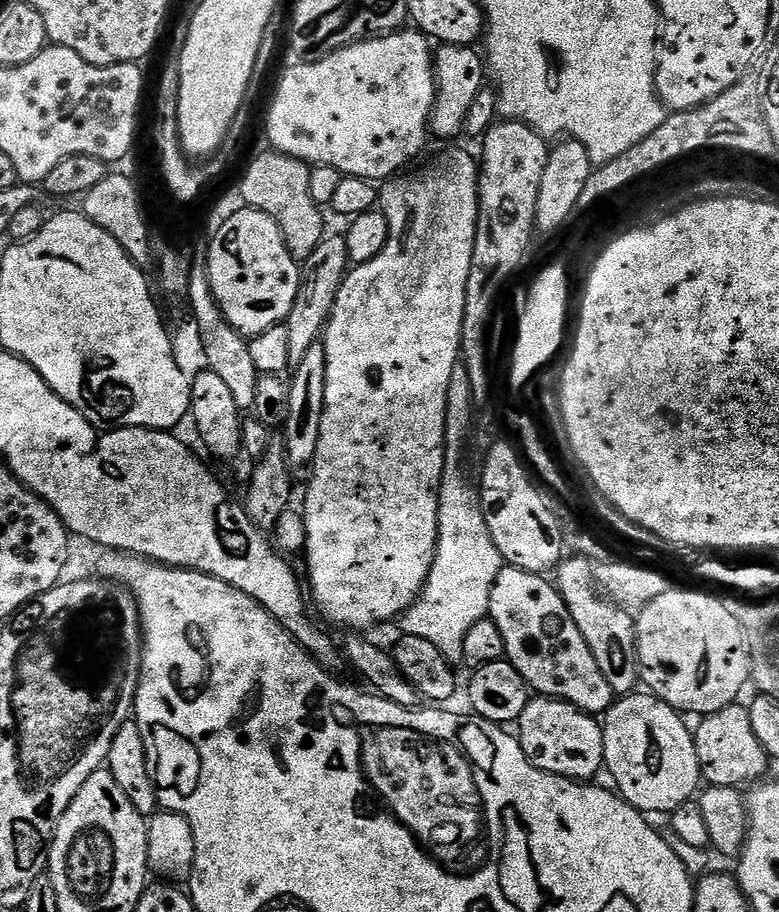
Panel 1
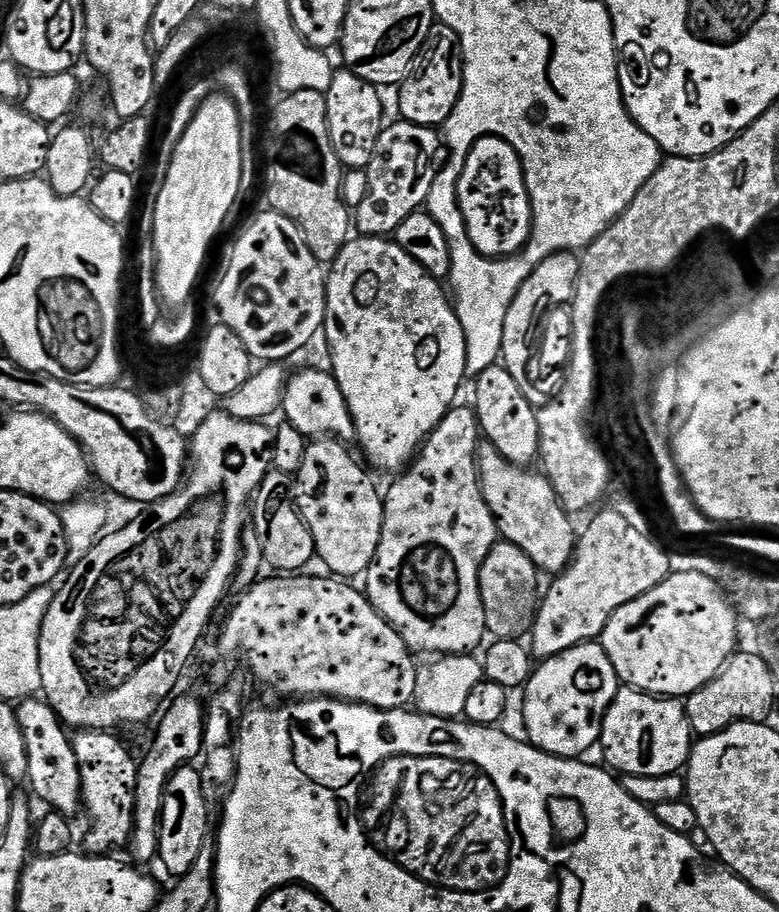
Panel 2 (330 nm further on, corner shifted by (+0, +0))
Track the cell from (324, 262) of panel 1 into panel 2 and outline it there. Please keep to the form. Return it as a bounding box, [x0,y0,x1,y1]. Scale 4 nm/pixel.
[354,121,450,238]

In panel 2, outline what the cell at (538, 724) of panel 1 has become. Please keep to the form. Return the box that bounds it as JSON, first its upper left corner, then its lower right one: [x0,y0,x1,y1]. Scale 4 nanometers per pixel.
[522,642,622,758]

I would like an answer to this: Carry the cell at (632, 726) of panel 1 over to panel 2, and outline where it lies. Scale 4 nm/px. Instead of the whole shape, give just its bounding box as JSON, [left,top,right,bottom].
[599,686,694,776]

